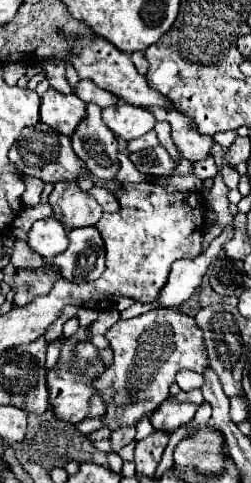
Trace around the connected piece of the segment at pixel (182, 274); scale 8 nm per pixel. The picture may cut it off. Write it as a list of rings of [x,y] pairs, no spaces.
[[[227,227],[207,247],[207,251],[203,251],[195,259],[181,259],[181,261],[173,263],[169,281],[167,281],[167,285],[163,287],[163,291],[157,299],[163,307],[179,307],[195,293],[195,289],[201,285],[203,275],[207,273],[207,267],[219,255],[219,251],[223,247],[223,239],[231,239],[231,231],[233,231],[233,227]]]

